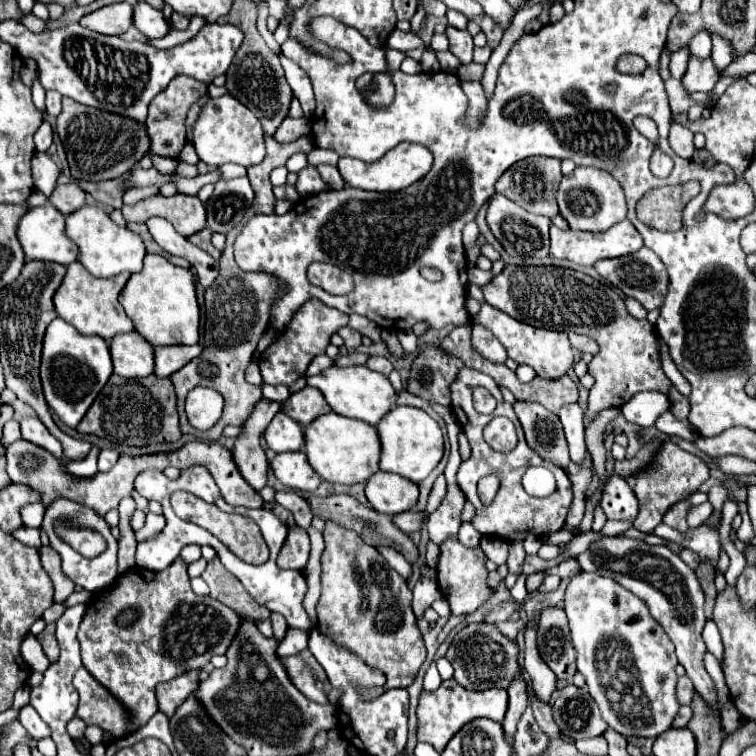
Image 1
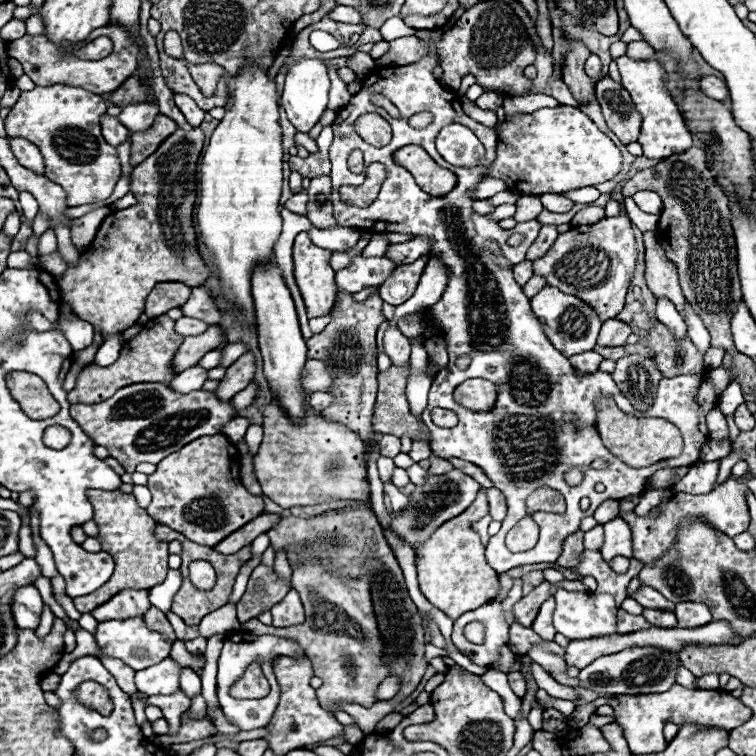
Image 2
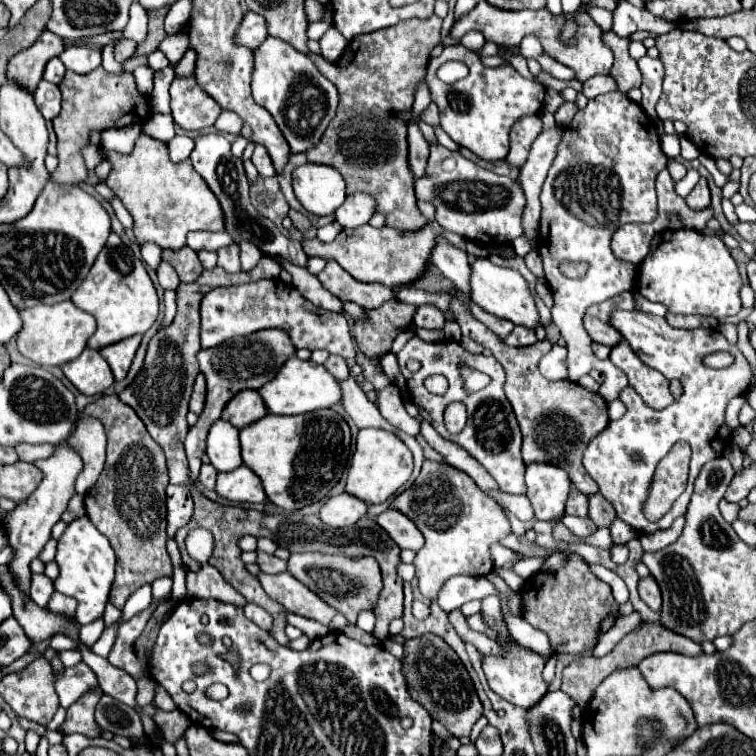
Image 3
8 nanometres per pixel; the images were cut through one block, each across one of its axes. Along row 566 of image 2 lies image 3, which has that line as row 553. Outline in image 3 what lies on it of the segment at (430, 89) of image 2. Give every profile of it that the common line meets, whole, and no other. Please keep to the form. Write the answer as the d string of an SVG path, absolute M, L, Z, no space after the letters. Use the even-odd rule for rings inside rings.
M500 543L493 544L490 548L490 553L496 568L508 566L508 562L520 558L517 553L505 548Z

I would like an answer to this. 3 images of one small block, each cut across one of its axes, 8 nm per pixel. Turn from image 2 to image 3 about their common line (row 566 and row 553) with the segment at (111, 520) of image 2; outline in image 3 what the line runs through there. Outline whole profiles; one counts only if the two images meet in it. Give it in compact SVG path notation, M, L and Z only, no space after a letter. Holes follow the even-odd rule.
M116 394L100 396L78 412L78 420L82 416L98 416L108 436L106 466L98 482L84 496L84 504L90 522L110 540L116 552L116 578L112 582L110 602L122 609L126 596L134 594L148 582L172 576L174 570L166 552L166 458L164 452L160 452L160 444L152 440L138 414ZM124 516L132 516L132 526Z

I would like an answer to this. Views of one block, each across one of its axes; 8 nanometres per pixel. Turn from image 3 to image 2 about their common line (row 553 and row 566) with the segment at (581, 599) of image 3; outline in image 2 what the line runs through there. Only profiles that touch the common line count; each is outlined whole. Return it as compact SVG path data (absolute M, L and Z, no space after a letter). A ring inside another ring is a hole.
M578 530L578 532L574 532L572 536L568 536L568 538L566 538L564 548L562 548L562 554L560 554L560 558L556 560L556 564L558 564L558 566L572 568L572 566L576 566L576 564L580 562L582 552L584 552L582 536L584 536L584 532L582 532L582 530Z

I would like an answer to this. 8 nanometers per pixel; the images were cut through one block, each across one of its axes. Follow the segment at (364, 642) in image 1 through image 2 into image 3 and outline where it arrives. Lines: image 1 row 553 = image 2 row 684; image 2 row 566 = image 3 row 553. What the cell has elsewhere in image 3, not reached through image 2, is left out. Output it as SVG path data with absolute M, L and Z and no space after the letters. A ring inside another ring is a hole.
M304 552L290 556L290 574L296 576L304 586L308 586L314 594L318 594L324 602L332 608L342 612L352 624L356 624L358 612L374 610L376 600L382 588L382 576L376 560L372 556L352 560L346 556L336 554L322 554L322 552Z

